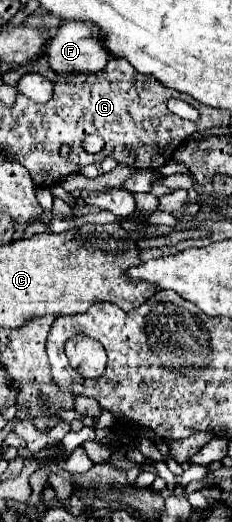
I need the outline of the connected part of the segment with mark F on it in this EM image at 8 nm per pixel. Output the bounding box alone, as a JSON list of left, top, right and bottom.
[42,22,110,74]

